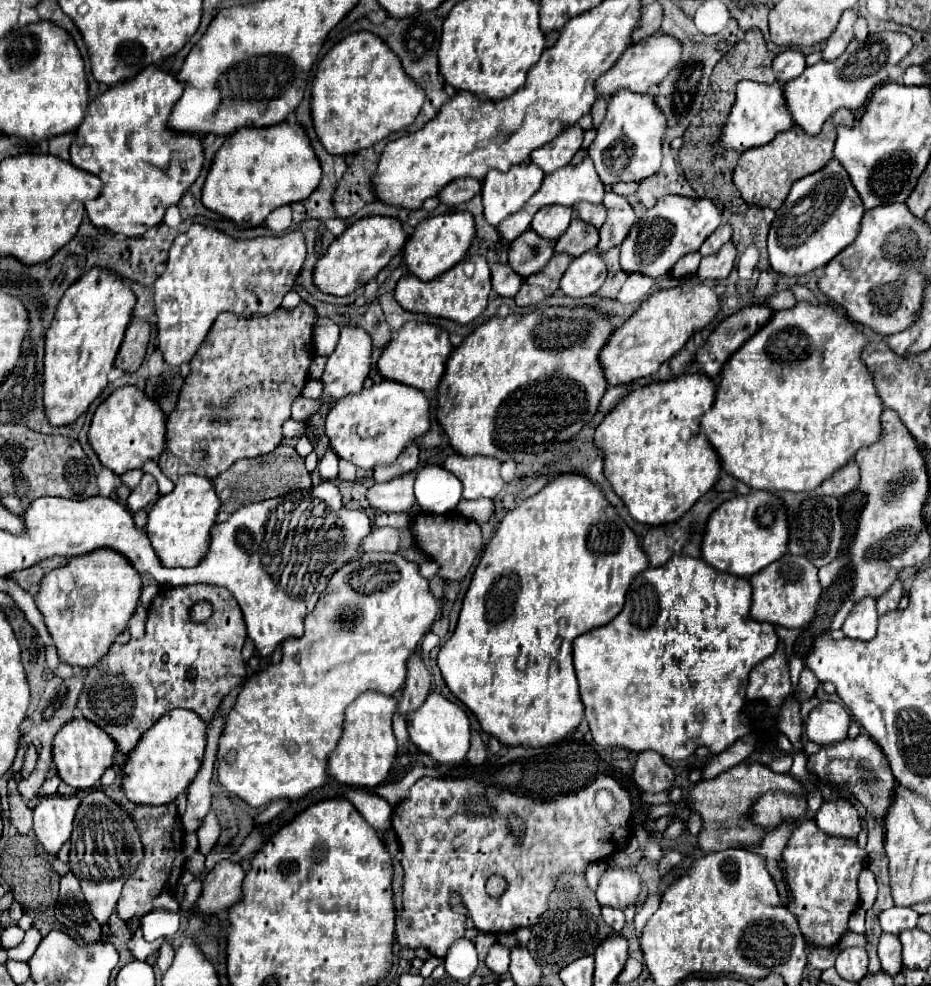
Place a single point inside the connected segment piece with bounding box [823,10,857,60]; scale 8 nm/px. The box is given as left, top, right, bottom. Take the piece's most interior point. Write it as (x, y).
(839, 40)

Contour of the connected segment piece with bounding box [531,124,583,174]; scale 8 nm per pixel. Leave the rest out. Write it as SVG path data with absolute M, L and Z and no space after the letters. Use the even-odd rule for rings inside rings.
M577 124L563 130L561 136L557 136L557 140L537 148L531 152L531 160L543 168L545 174L551 174L563 166L567 166L571 162L571 158L575 156L575 152L581 148L583 144L583 128L579 128Z

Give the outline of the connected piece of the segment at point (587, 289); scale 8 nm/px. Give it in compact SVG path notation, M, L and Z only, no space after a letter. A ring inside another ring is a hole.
M587 252L571 260L561 278L561 290L567 296L583 298L595 294L607 278L607 264L599 252Z

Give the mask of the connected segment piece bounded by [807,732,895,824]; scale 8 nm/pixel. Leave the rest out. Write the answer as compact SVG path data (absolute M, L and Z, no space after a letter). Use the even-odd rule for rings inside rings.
M861 732L853 740L845 738L839 744L821 746L817 754L807 756L807 770L811 776L817 776L819 780L849 790L857 798L857 802L861 802L873 814L873 820L877 824L883 824L883 818L895 796L895 778L891 774L887 756L881 752L877 742L869 734Z

